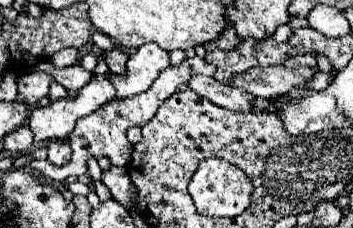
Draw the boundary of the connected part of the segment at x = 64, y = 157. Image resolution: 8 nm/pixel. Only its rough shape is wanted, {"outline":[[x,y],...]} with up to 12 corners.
{"outline":[[69,143],[49,145],[47,159],[53,165],[65,165],[71,157]]}

